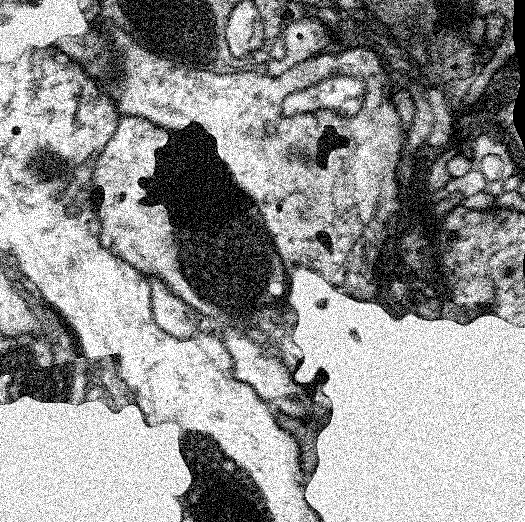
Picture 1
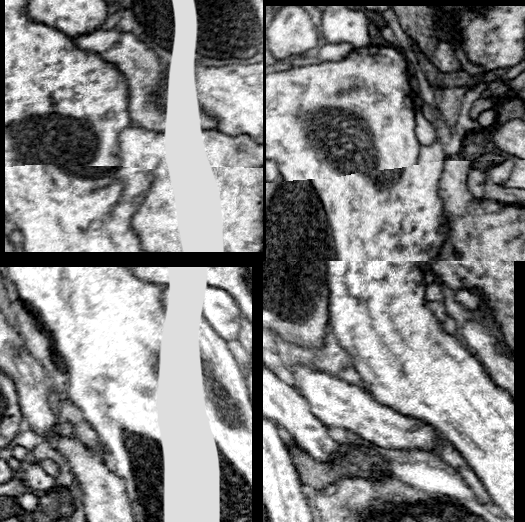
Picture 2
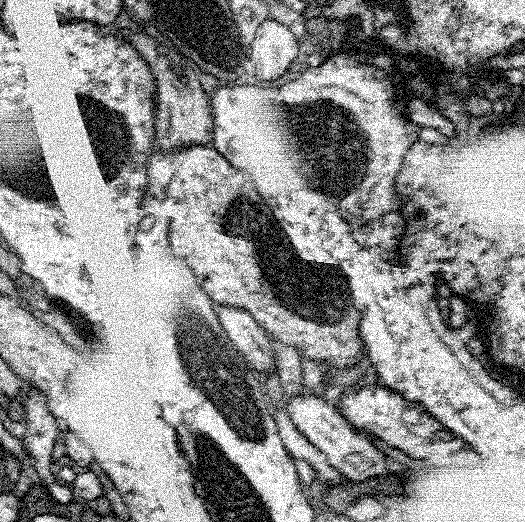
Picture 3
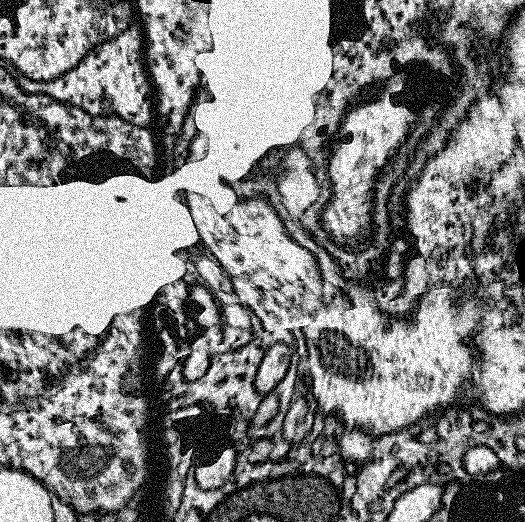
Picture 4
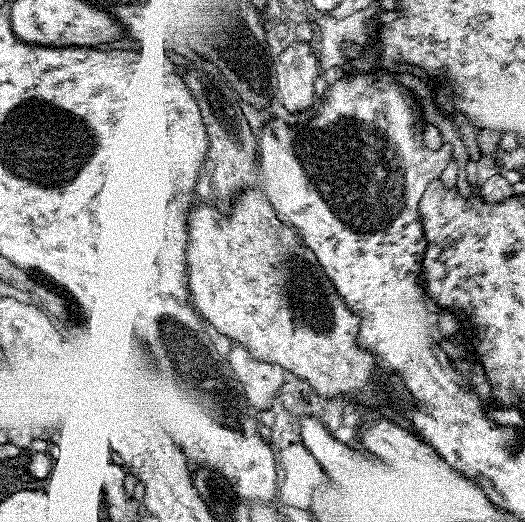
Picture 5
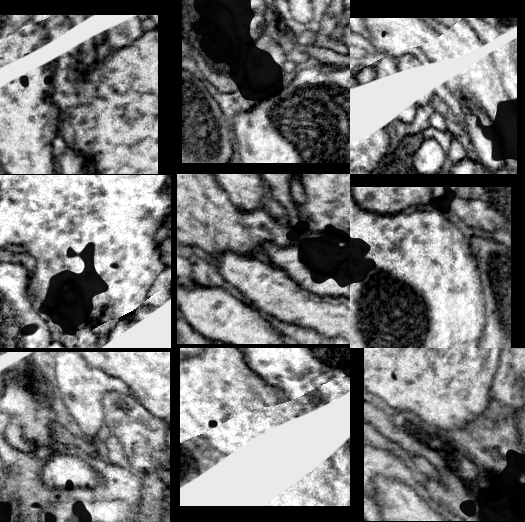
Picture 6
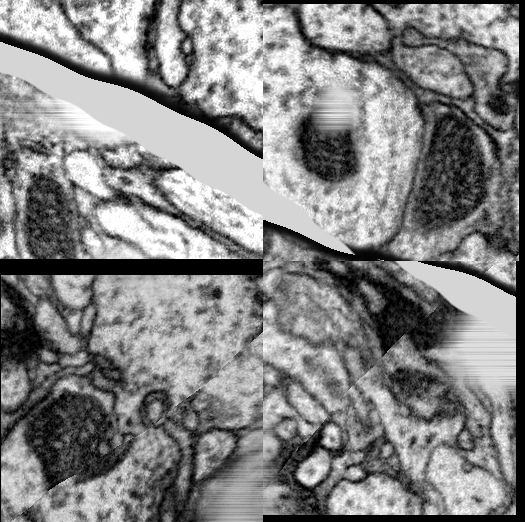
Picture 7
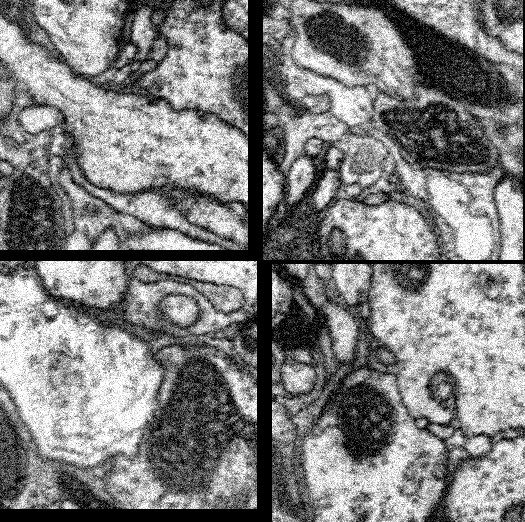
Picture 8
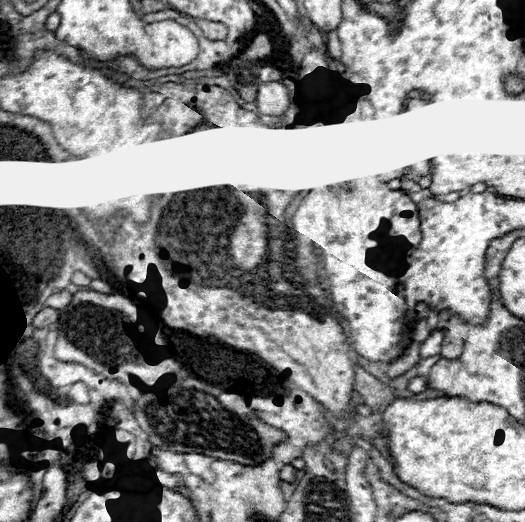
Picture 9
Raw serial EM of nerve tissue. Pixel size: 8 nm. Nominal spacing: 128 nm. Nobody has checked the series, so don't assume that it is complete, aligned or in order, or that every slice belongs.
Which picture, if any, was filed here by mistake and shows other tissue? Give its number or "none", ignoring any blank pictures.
4

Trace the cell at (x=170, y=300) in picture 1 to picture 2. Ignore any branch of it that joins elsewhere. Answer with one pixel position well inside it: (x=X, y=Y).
(x=219, y=308)

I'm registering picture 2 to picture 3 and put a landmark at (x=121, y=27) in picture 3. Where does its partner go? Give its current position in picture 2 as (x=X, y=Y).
(x=110, y=38)

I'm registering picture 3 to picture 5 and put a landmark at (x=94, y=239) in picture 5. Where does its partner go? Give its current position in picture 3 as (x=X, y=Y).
(x=163, y=238)

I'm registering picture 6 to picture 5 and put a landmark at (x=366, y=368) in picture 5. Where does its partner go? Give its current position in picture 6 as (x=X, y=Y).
(x=190, y=185)

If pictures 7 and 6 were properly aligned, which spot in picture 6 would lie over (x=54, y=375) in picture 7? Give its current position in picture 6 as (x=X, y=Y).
(x=308, y=70)

